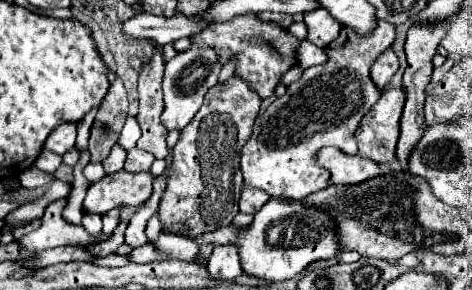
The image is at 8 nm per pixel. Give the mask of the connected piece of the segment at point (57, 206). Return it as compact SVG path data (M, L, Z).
M61 198L61 200L51 202L51 204L45 208L41 228L37 228L35 232L31 232L31 234L27 234L25 238L17 240L17 244L21 246L21 250L41 252L41 250L47 250L47 248L57 248L57 246L93 244L93 242L107 240L105 234L97 240L97 238L89 236L83 226L67 224L67 222L63 220L63 216L61 216L61 212L63 212L65 206L67 206L67 198Z

